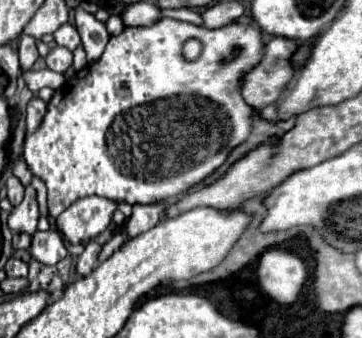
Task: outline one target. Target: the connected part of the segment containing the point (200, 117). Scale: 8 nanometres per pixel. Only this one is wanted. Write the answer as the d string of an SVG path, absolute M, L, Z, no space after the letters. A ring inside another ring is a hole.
M163 18L155 26L127 28L123 34L113 36L101 60L89 64L77 72L75 80L67 80L55 90L41 126L25 136L21 158L31 174L47 186L49 216L55 218L75 200L93 194L113 202L153 204L175 198L203 182L251 132L253 108L241 96L241 82L261 58L261 30L237 22L209 30L205 26ZM189 38L197 38L203 44L203 52L195 62L183 58L183 42ZM233 48L241 48L237 58L231 58Z

